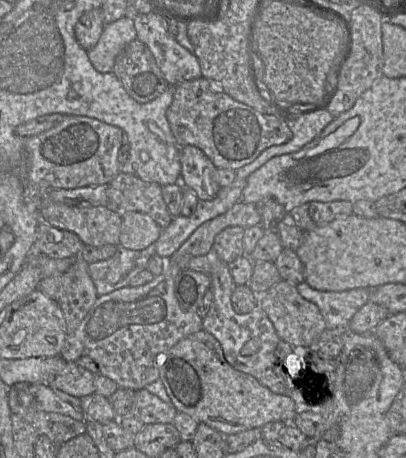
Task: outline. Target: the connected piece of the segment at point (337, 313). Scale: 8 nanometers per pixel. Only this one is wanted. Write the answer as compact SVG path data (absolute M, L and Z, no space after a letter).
M303 281L296 285L300 295L317 305L326 328L348 326L353 315L369 301L371 289L355 288L346 291L320 291Z

